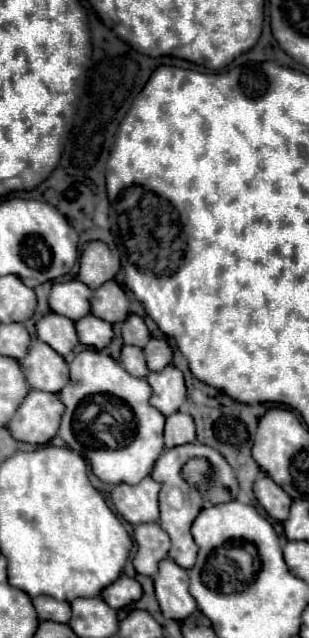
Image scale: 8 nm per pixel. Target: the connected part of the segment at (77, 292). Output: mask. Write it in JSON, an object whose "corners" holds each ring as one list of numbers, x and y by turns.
{"corners":[[79,279,53,283,49,293,49,307,51,311,69,317,71,321,77,321,79,317,91,313,91,297,93,291]]}

